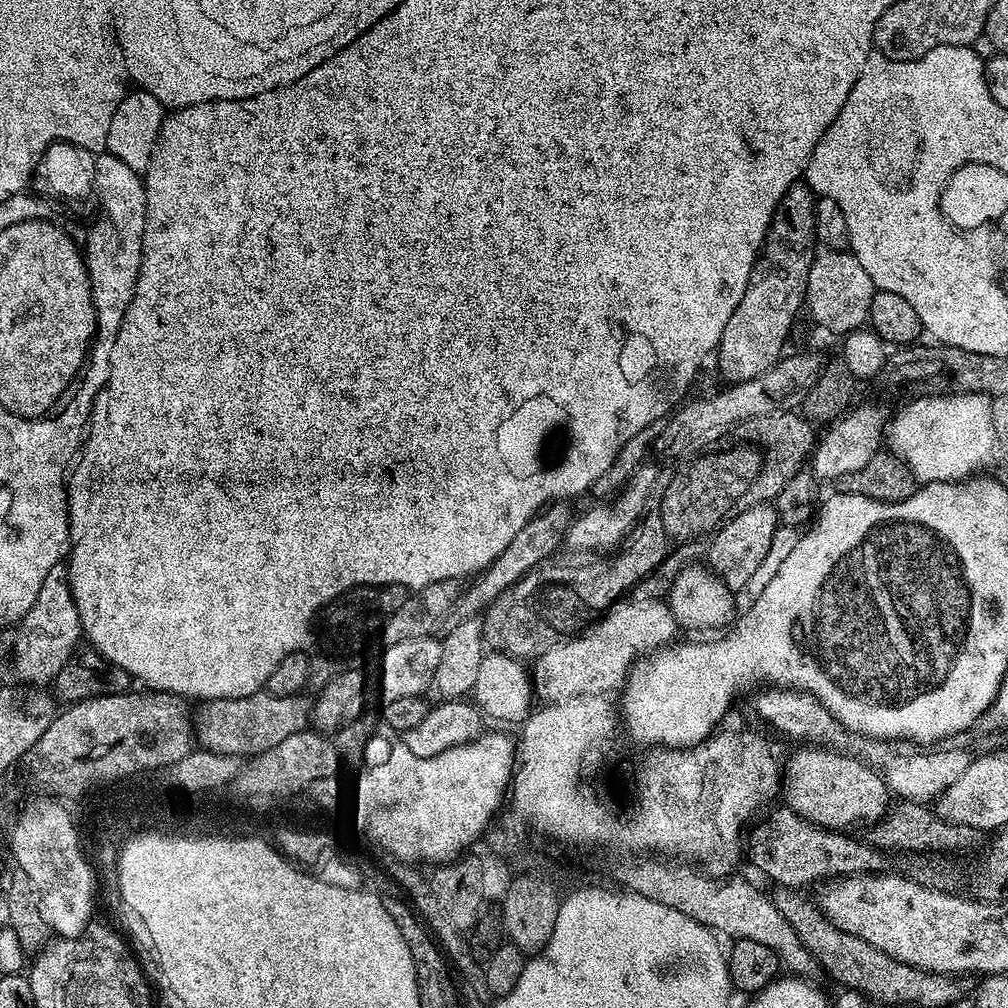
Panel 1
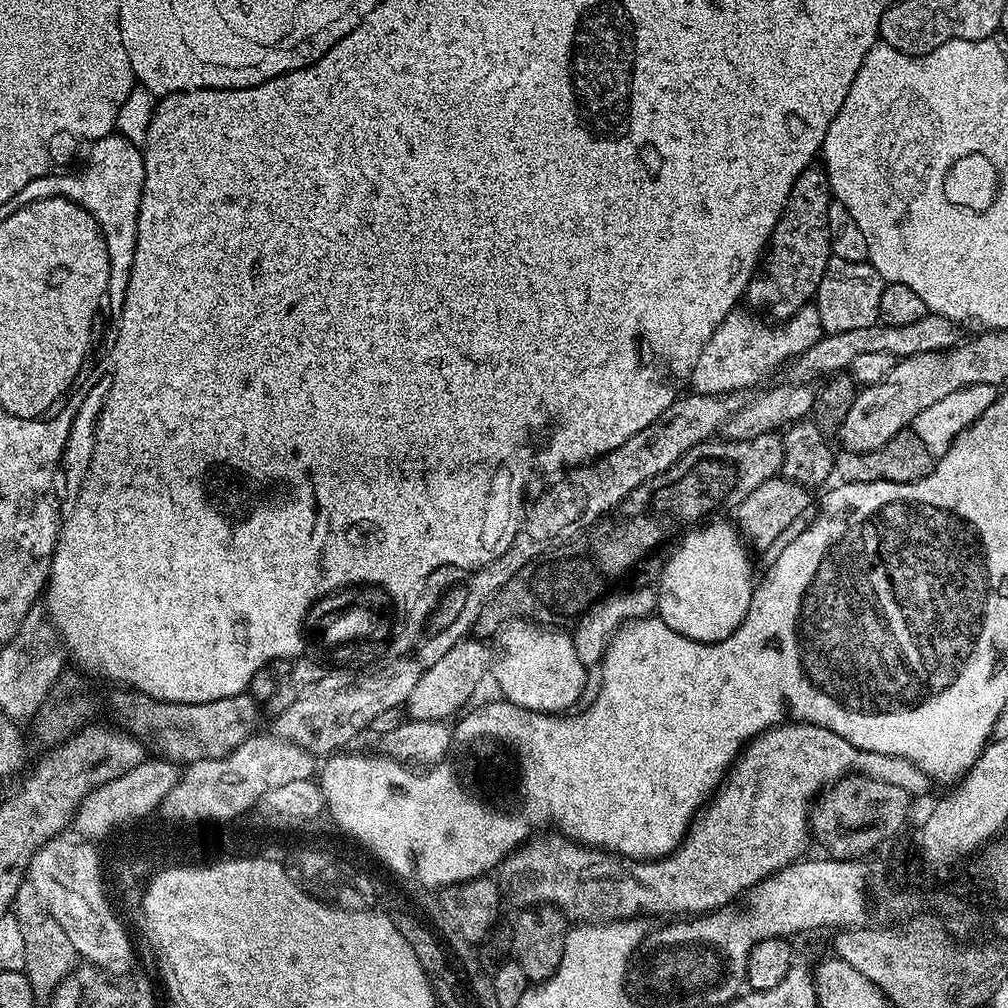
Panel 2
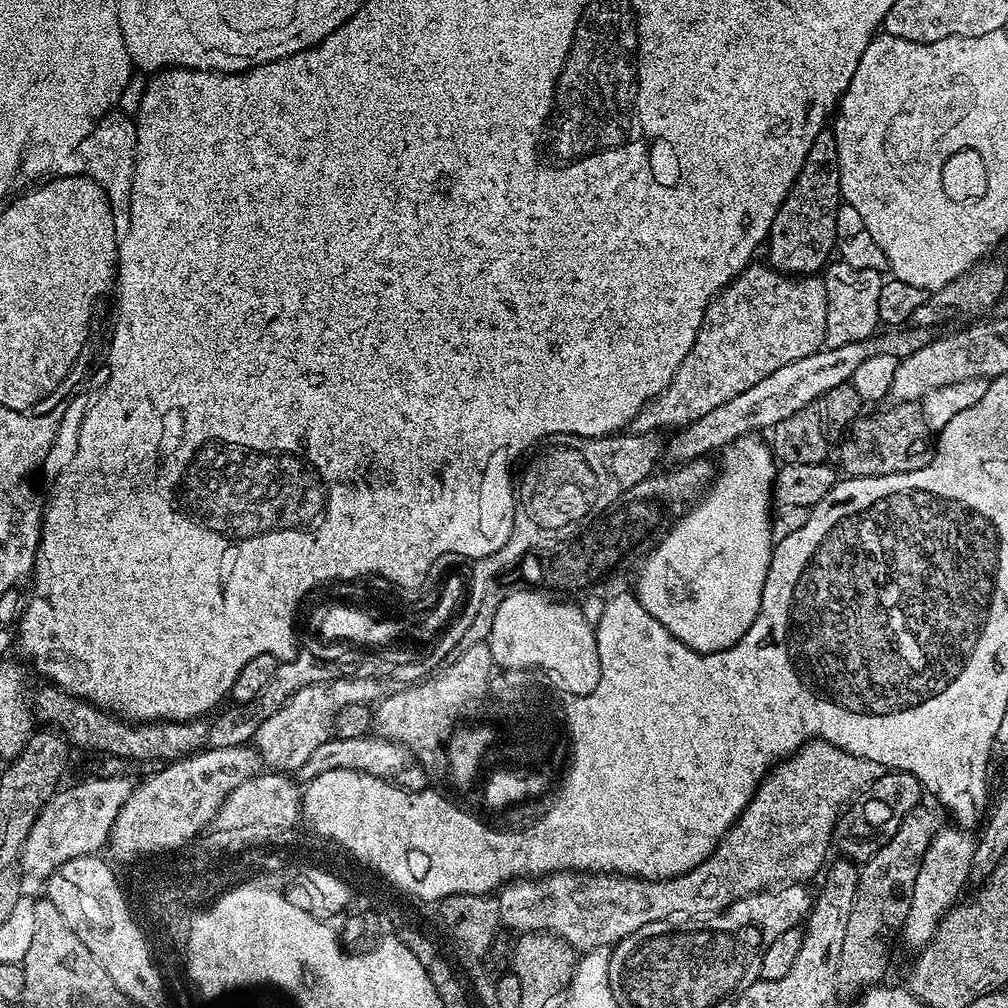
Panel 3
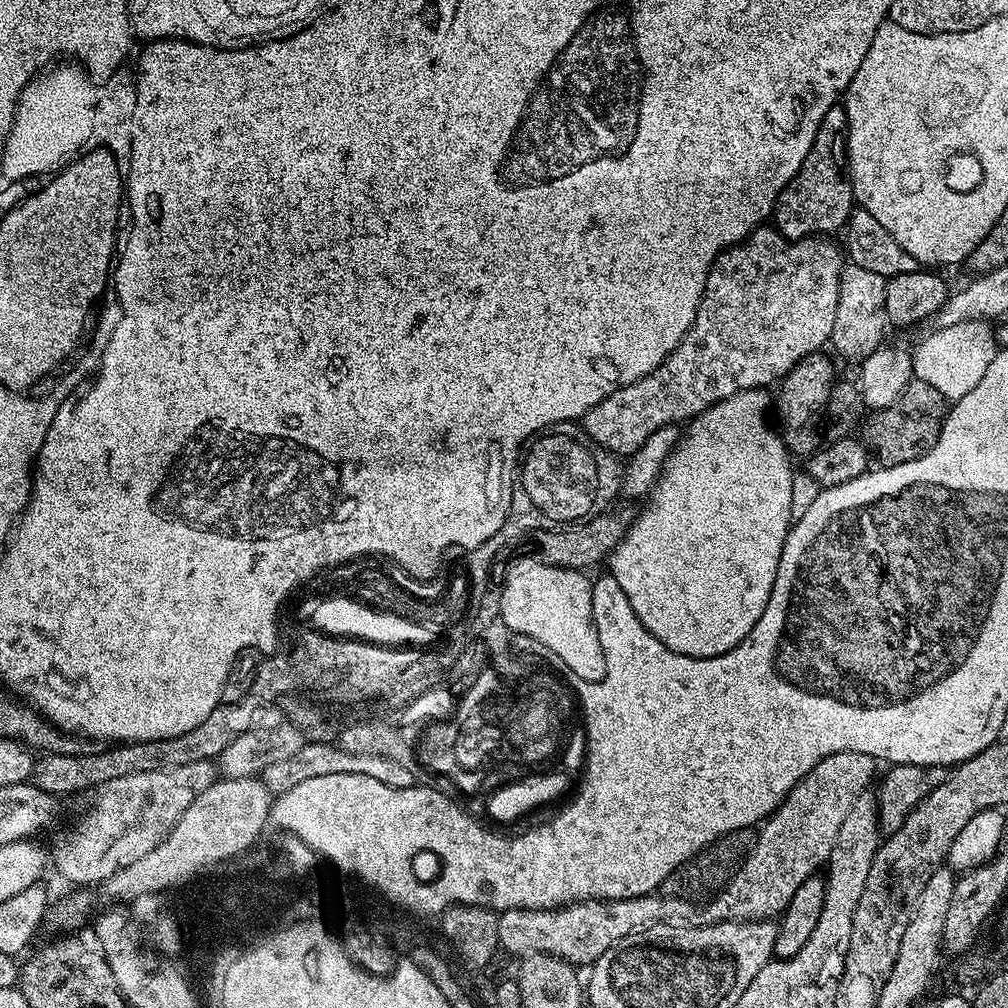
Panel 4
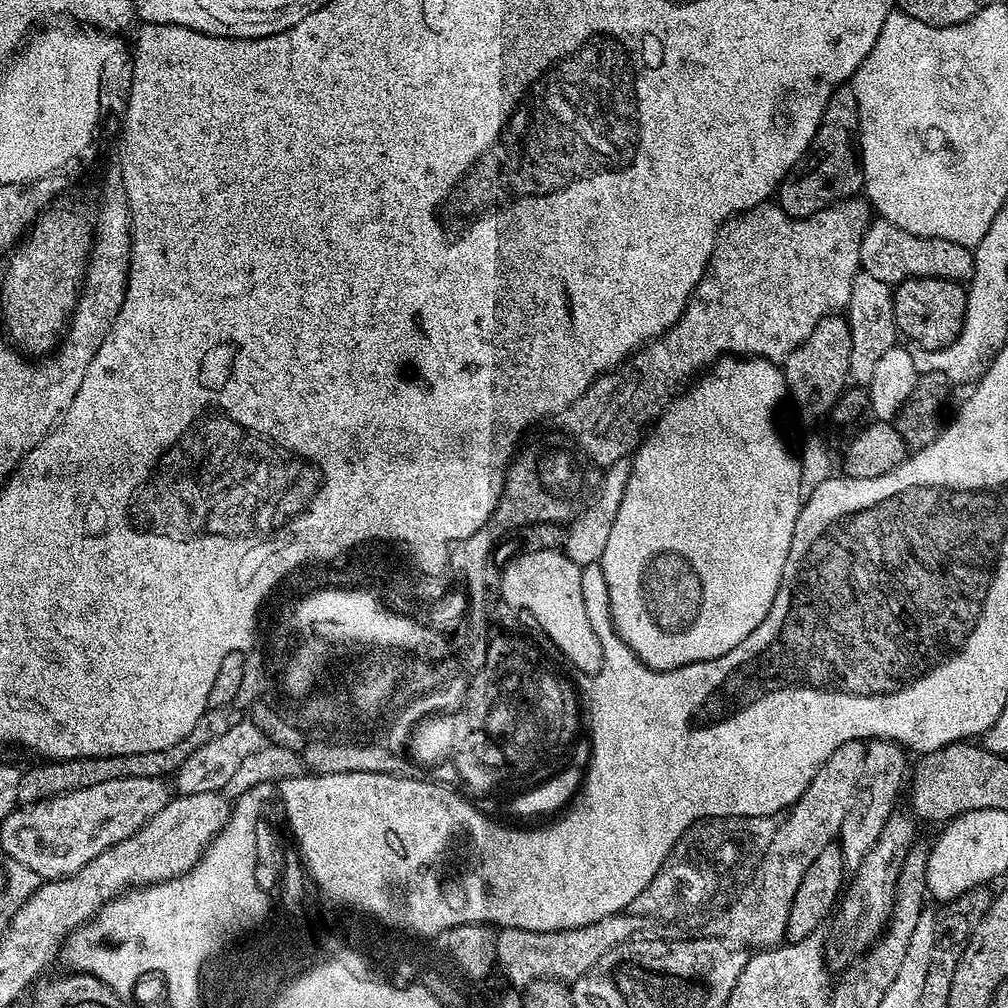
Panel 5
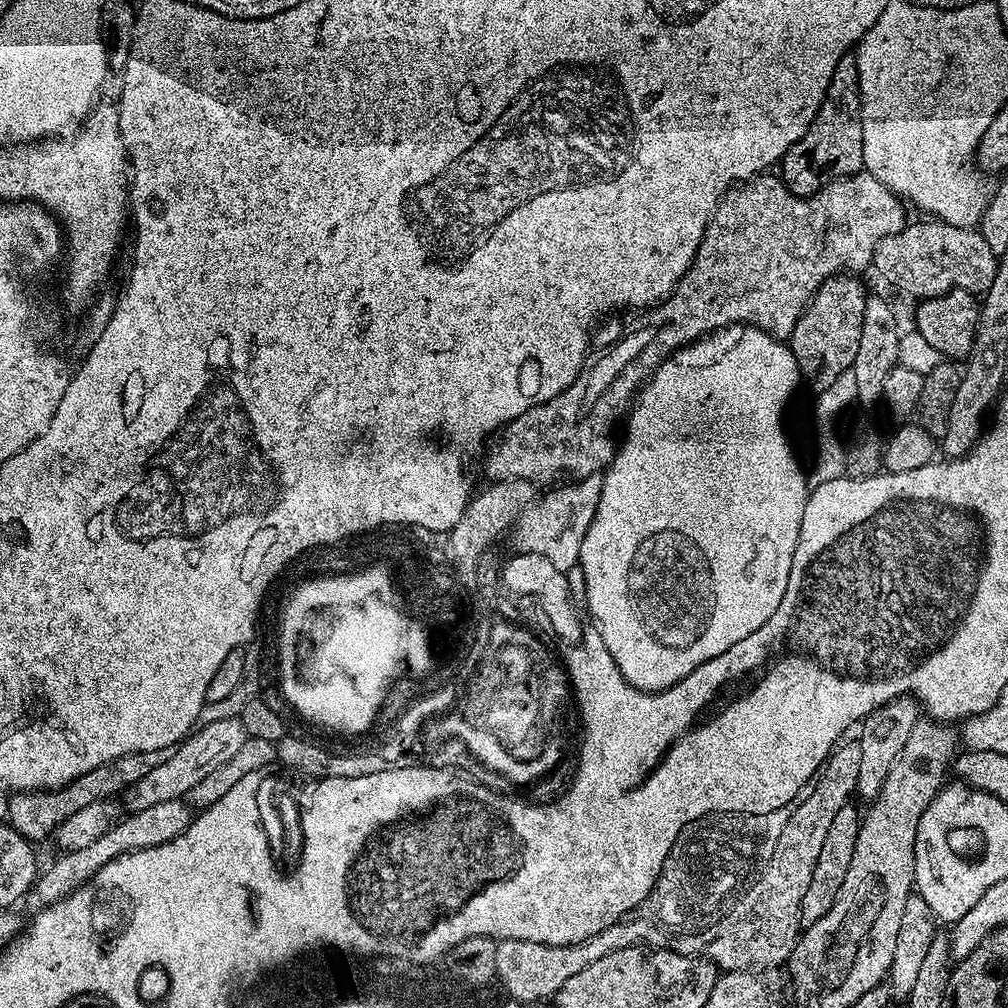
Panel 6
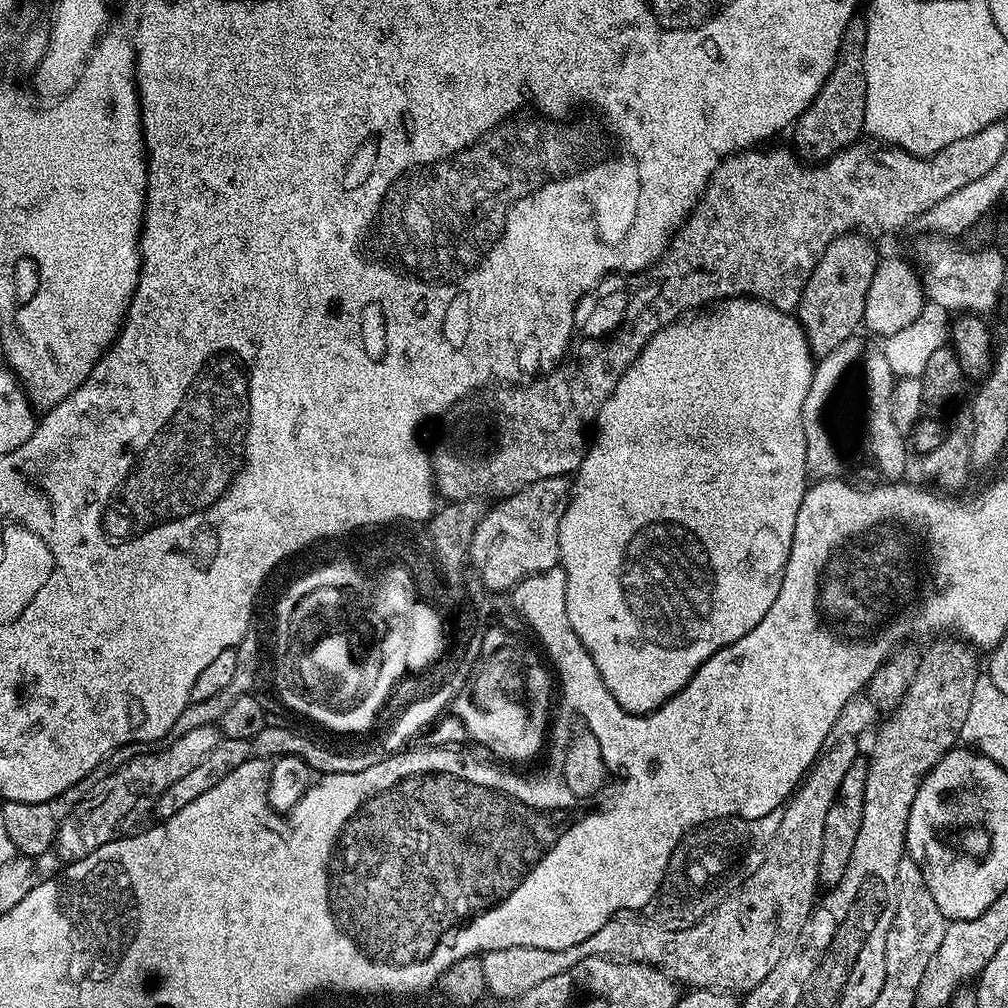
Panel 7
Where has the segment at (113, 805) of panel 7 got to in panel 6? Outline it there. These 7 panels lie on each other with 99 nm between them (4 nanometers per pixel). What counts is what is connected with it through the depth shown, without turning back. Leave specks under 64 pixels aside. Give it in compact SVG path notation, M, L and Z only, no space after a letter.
M222 718L222 722L197 727L191 735L181 740L179 745L172 749L170 758L166 758L162 766L154 766L154 770L139 776L130 785L126 792L127 811L134 813L138 810L147 810L149 806L158 806L158 802L170 802L187 797L188 792L198 782L202 782L202 778L206 778L206 774L214 774L218 766L230 762L230 758L234 758L234 754L242 750L242 742L245 738L244 726L239 719Z

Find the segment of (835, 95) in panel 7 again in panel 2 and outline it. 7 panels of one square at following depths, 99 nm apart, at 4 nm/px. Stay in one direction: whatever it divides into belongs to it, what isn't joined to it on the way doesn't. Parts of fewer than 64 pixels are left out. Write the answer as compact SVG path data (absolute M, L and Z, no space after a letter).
M810 166L798 174L794 186L790 190L790 198L786 198L786 206L778 218L778 222L772 231L772 239L762 256L762 263L755 273L754 279L748 284L746 304L749 309L757 313L769 312L773 321L783 322L789 320L792 315L809 303L815 297L818 290L818 282L826 270L829 260L833 259L832 247L830 246L830 206L834 202L832 188L828 185L828 175L823 167Z

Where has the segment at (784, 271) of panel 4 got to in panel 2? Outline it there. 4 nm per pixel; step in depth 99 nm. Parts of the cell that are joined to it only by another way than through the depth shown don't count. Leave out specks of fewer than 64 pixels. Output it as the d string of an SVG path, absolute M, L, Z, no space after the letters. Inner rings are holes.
M815 303L803 304L789 320L777 323L776 328L767 328L755 320L755 315L747 311L733 310L728 317L710 334L702 354L692 371L691 387L701 396L727 396L743 393L743 388L752 388L760 384L775 368L783 369L796 359L820 337L825 335L822 318ZM752 315L752 316L747 316Z

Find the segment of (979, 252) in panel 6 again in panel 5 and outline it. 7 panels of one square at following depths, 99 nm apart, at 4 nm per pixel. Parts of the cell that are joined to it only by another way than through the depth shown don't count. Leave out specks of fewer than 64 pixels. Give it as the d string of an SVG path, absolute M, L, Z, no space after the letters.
M879 218L873 219L864 231L860 251L861 269L893 286L917 276L964 282L972 275L973 261L973 253L960 244L949 240L926 240L923 236L915 236L894 226L889 220Z

